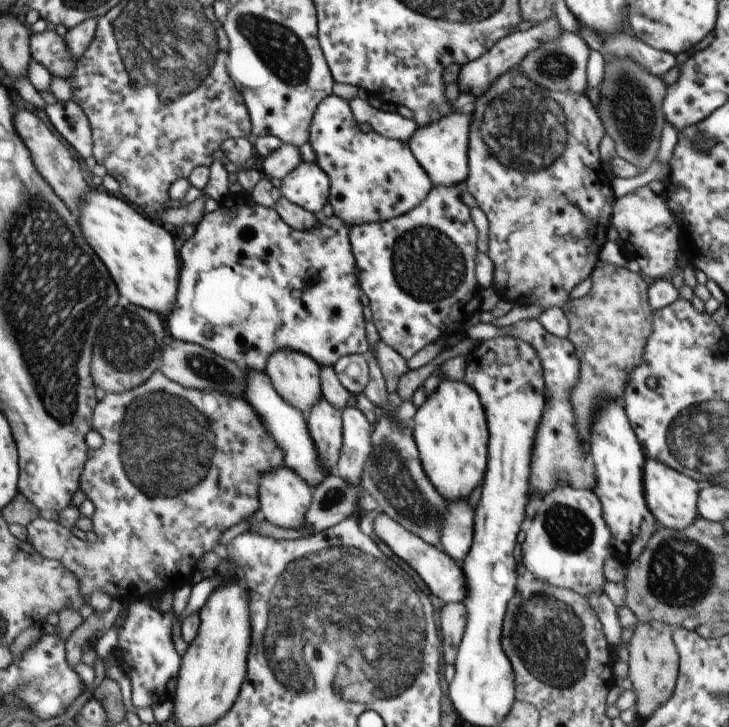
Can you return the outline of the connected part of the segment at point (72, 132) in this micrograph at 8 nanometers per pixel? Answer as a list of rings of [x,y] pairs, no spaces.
[[[59,100],[46,104],[45,111],[56,132],[78,152],[80,158],[86,159],[93,154],[89,120],[75,101]]]

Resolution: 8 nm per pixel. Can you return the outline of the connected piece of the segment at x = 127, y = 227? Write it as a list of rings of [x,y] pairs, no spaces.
[[[94,189],[83,197],[78,218],[90,246],[98,252],[98,256],[102,256],[102,260],[106,260],[106,268],[114,272],[118,292],[122,292],[122,296],[126,296],[133,305],[169,316],[175,309],[181,260],[174,238],[163,225],[144,218],[122,198]]]

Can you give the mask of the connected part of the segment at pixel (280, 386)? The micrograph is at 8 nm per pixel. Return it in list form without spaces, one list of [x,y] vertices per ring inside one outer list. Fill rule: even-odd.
[[[280,349],[269,356],[264,372],[275,391],[308,420],[312,407],[323,398],[320,369],[313,358]]]

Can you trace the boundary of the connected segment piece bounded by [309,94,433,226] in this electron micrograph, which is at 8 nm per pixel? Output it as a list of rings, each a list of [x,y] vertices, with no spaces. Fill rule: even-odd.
[[[334,94],[327,96],[317,106],[309,128],[309,143],[313,147],[313,150],[316,154],[315,163],[328,175],[328,178],[331,180],[329,202],[333,206],[334,215],[336,215],[339,219],[342,219],[343,222],[348,226],[363,225],[366,223],[375,223],[378,221],[387,221],[402,216],[408,211],[411,211],[413,208],[416,208],[428,196],[430,189],[433,187],[431,178],[427,175],[427,172],[423,170],[422,166],[420,166],[420,163],[416,160],[414,154],[412,154],[407,141],[389,139],[385,136],[382,136],[381,134],[378,134],[374,130],[366,134],[362,133],[360,131],[360,125],[352,116],[349,101],[342,99],[340,96]]]

